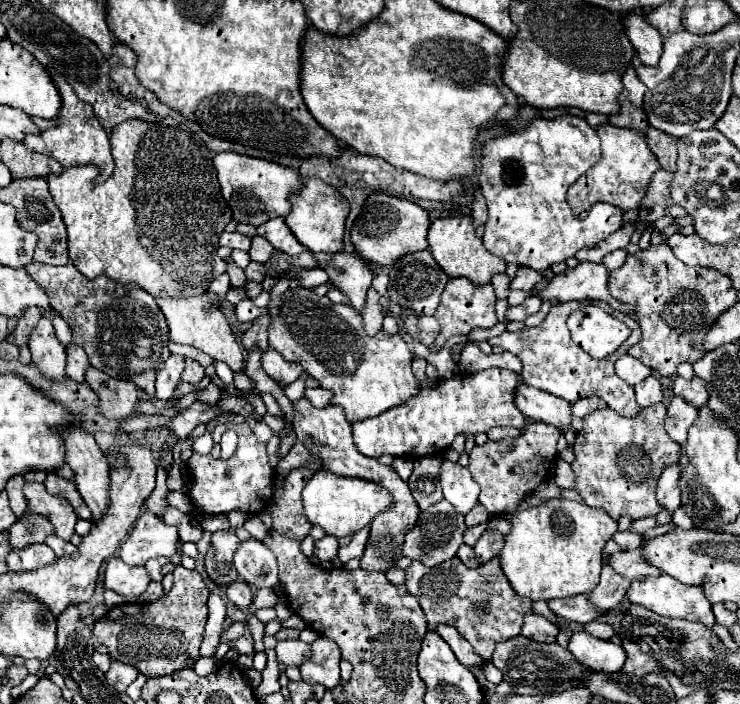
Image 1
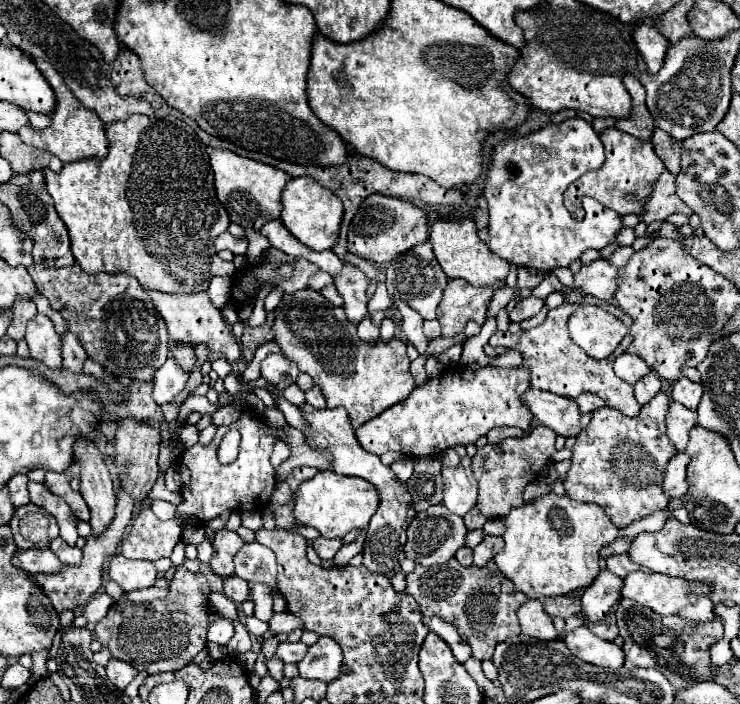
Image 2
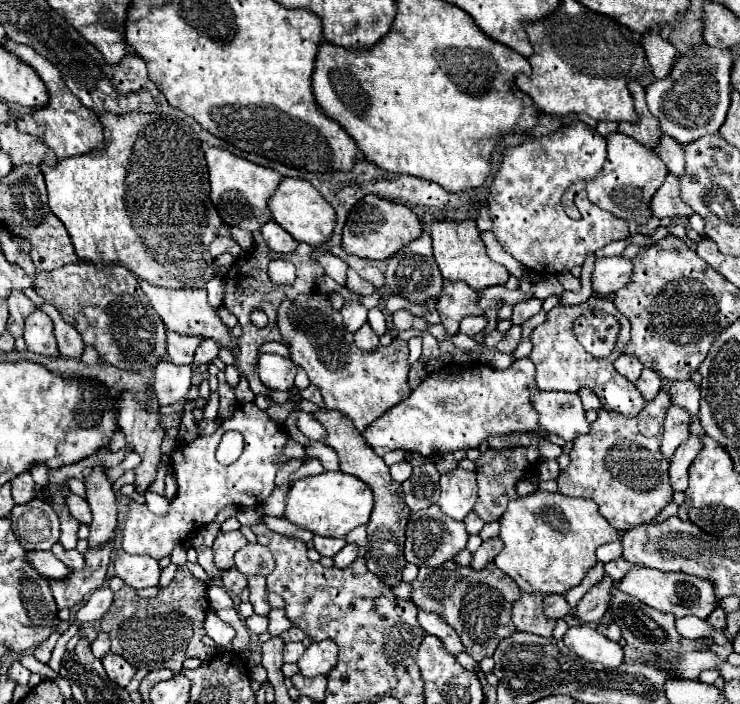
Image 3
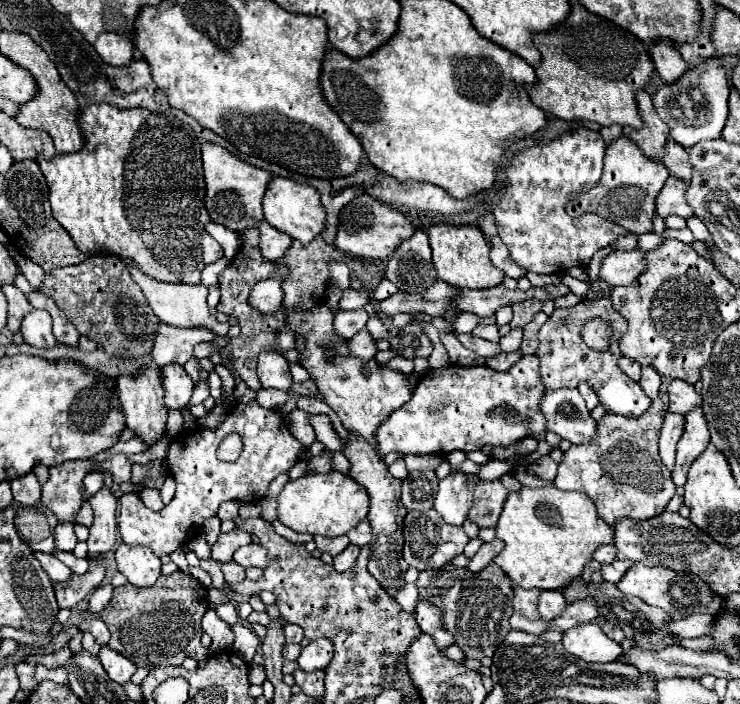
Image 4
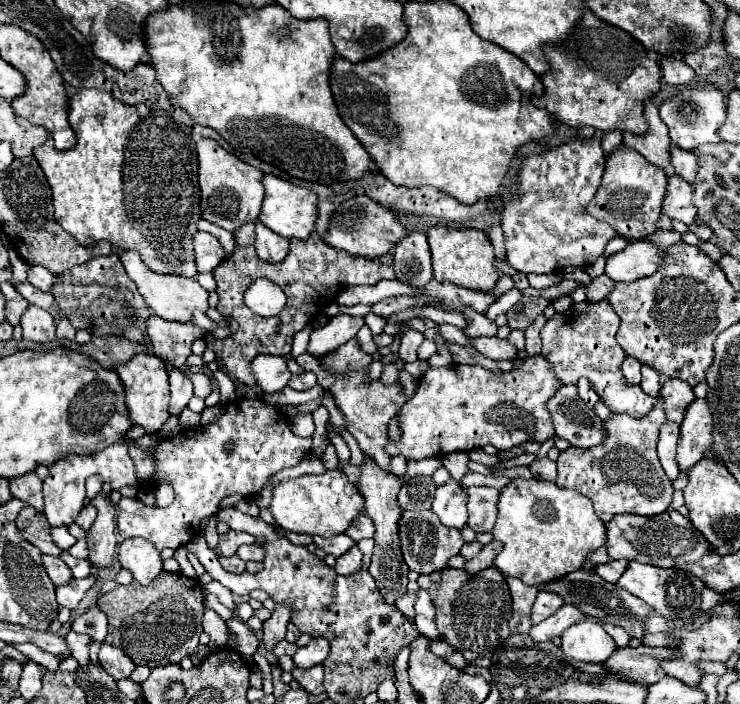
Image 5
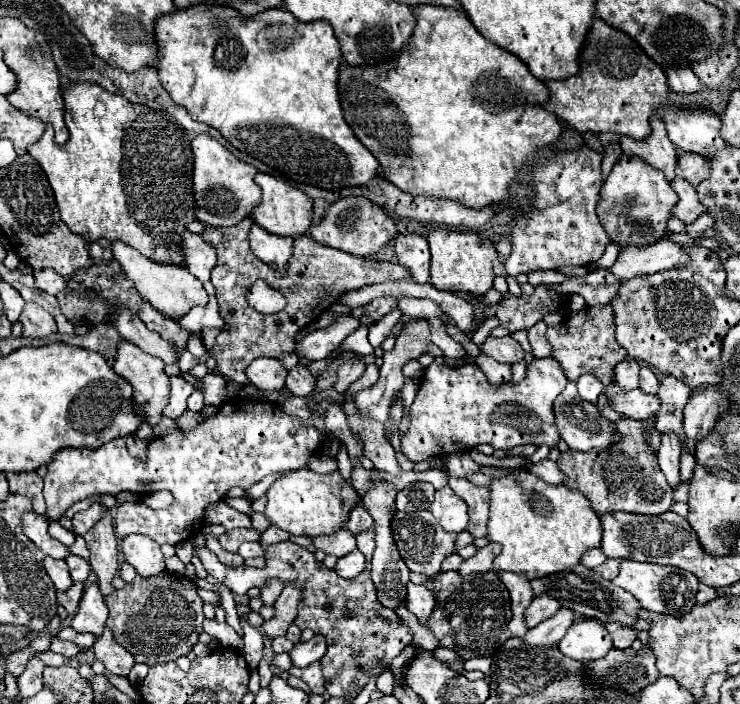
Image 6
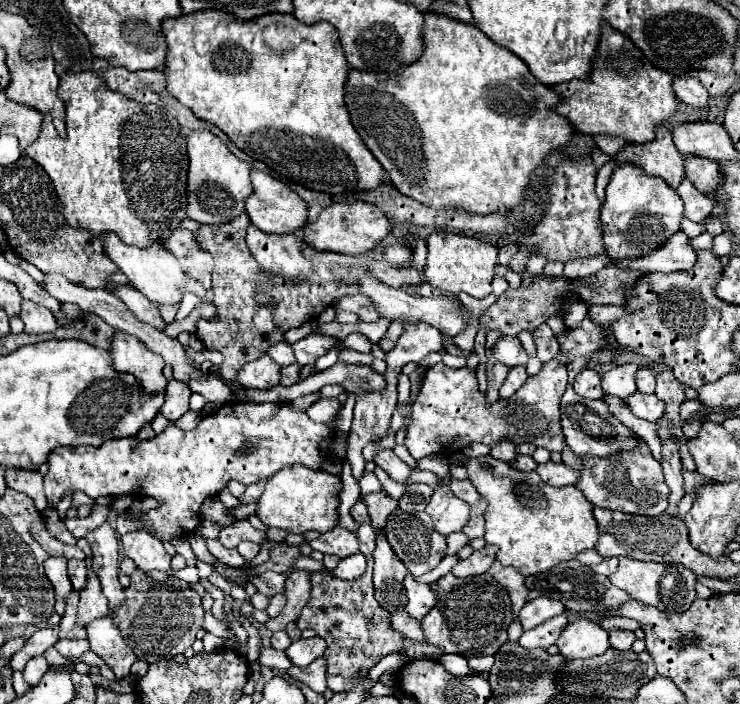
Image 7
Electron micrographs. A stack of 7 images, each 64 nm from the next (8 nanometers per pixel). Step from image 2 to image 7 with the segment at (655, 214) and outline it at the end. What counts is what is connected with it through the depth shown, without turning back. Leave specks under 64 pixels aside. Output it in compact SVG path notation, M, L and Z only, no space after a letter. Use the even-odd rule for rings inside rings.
M682 180L680 188L676 190L684 202L684 218L692 220L692 222L702 222L710 210L714 208L714 202L710 198L706 198L702 192L698 192L690 180Z

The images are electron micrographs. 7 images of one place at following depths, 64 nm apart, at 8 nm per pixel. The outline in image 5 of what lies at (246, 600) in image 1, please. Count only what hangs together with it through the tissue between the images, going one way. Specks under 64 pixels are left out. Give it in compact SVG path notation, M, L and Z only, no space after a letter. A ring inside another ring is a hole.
M220 556L220 564L232 572L232 574L242 574L244 572L244 562L242 560L236 560L236 556L230 556L230 558L222 558Z

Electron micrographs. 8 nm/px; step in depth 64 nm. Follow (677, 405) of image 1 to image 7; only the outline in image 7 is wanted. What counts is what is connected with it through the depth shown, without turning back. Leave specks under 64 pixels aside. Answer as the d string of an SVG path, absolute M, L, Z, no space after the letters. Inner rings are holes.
M666 440L662 444L662 468L664 468L664 476L666 476L666 484L672 490L670 494L670 506L668 506L668 514L670 516L678 516L676 514L676 504L682 498L682 464L680 464L680 456L678 456L678 446L674 440Z

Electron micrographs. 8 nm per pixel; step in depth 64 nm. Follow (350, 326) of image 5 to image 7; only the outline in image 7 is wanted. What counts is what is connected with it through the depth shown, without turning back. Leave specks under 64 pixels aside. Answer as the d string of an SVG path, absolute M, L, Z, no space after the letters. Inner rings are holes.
M310 334L302 340L298 340L296 344L292 344L294 354L296 354L296 362L306 366L306 364L314 364L320 356L324 356L332 346L336 344L334 336L326 336L326 334Z

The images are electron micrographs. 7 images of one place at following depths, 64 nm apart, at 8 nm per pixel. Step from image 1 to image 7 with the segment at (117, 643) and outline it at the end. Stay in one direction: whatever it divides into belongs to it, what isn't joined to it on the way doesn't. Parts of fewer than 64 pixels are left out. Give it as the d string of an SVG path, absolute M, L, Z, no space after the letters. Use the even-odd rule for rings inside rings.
M136 570L136 574L130 578L130 586L124 590L124 596L126 600L116 612L112 612L112 620L138 660L148 664L164 658L170 660L184 654L184 650L194 644L196 632L204 622L204 610L200 608L200 596L190 588L188 582L164 572L144 574Z

